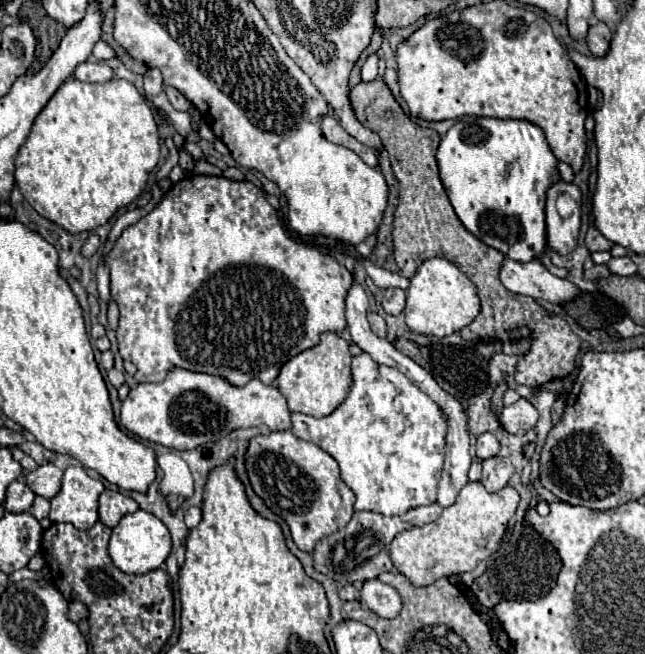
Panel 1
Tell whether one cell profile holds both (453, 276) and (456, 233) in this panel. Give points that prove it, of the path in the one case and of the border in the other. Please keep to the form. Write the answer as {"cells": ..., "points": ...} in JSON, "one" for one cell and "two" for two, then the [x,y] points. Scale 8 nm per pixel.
{"cells":"two","points":[[414,277],[418,266],[424,260],[433,257],[446,258],[446,260],[456,264],[472,281],[472,284],[477,288],[481,305]]}

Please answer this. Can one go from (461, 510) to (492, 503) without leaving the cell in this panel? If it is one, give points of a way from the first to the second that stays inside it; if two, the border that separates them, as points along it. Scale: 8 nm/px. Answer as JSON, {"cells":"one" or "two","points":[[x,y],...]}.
{"cells":"one","points":[[478,508]]}

